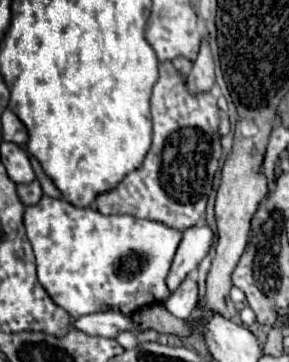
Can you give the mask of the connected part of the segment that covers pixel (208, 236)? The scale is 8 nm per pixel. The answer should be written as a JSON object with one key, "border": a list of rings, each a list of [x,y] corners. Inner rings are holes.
{"border":[[[206,225],[190,227],[190,231],[182,233],[182,241],[178,245],[178,251],[174,255],[170,273],[166,277],[166,285],[170,293],[174,293],[180,283],[186,279],[186,275],[198,267],[198,263],[206,257],[210,245],[212,245],[212,231]]]}

